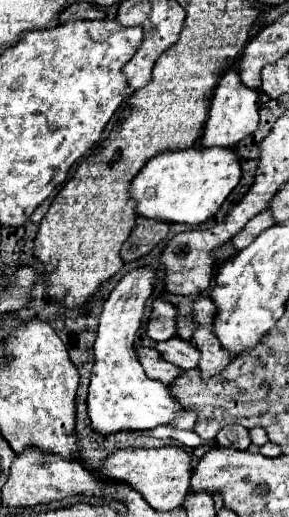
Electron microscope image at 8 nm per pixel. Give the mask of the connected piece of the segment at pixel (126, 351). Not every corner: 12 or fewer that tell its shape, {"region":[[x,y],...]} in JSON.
{"region":[[131,270],[103,306],[87,394],[99,434],[191,430],[133,340],[155,272]]}

